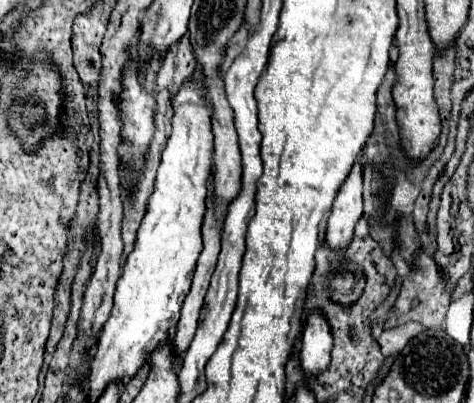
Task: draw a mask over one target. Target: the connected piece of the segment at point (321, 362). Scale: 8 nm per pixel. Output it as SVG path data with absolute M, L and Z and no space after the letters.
M309 315L307 327L301 337L301 363L307 375L317 375L329 363L331 353L331 331L323 315Z

